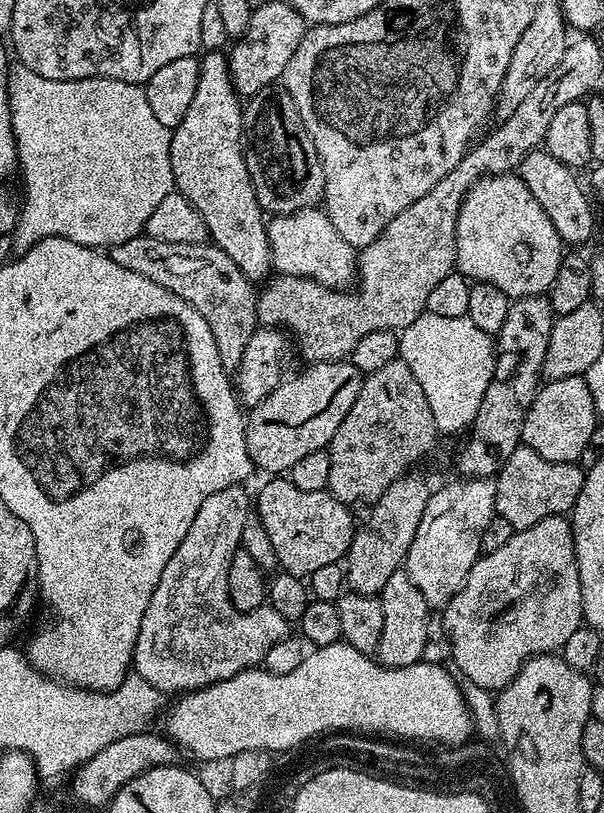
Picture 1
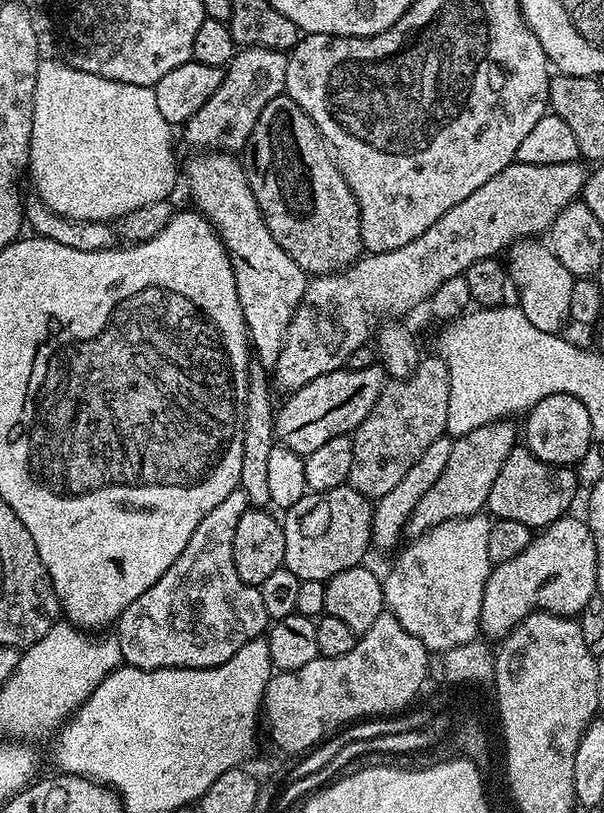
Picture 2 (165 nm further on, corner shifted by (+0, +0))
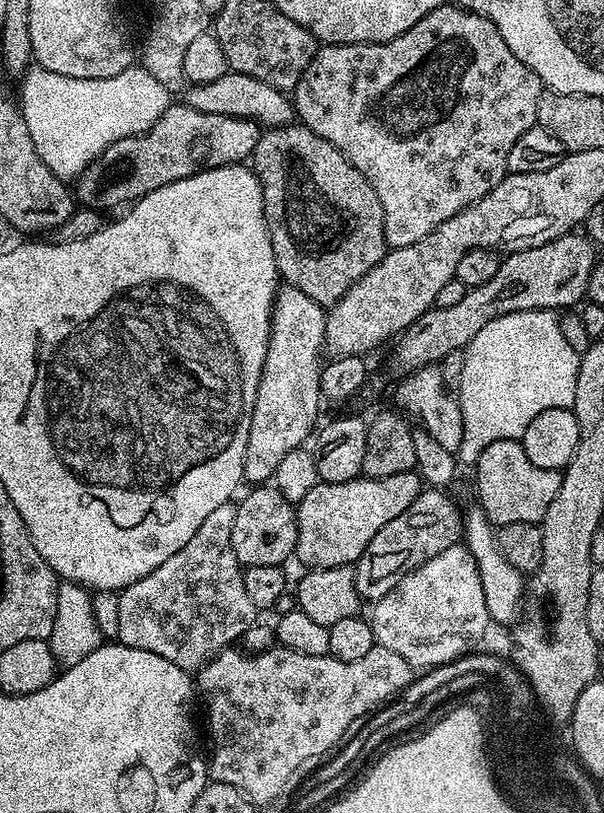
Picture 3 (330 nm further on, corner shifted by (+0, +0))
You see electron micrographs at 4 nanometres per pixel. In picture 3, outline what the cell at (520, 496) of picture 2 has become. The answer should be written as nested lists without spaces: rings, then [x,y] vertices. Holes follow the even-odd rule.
[[[503,440],[490,442],[486,450],[477,458],[474,465],[476,471],[476,496],[478,506],[486,514],[486,518],[494,526],[526,522],[540,524],[546,510],[550,510],[550,502],[554,502],[554,494],[558,494],[558,486],[562,486],[563,471],[555,468],[534,466],[530,458],[526,458],[526,450],[520,440]]]

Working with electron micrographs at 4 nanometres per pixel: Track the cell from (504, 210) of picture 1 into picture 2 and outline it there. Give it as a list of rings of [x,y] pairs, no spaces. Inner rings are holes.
[[[536,238],[517,240],[511,249],[512,261],[506,267],[514,292],[520,295],[518,307],[530,318],[530,323],[538,326],[538,330],[559,333],[563,324],[569,323],[570,294],[574,291],[574,277],[562,262],[552,253],[547,243],[539,244]]]

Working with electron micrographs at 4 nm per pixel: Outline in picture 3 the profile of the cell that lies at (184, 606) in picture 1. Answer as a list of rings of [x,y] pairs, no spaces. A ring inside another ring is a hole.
[[[235,503],[218,506],[218,510],[213,510],[206,522],[198,526],[198,534],[194,534],[194,538],[190,538],[174,558],[166,558],[158,570],[122,589],[118,602],[118,634],[115,637],[119,643],[138,650],[150,650],[150,654],[158,654],[158,658],[166,658],[166,662],[174,662],[174,666],[179,668],[199,670],[222,649],[233,647],[244,637],[246,630],[257,623],[258,609],[246,595],[242,566],[230,542],[235,513]]]

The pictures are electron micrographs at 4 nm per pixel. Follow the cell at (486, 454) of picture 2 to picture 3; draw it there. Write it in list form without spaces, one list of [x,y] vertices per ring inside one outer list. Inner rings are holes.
[[[424,490],[418,498],[394,522],[386,522],[374,538],[370,538],[370,546],[360,555],[354,565],[356,573],[356,589],[361,601],[375,602],[381,600],[406,574],[410,574],[422,562],[434,558],[434,554],[442,554],[442,550],[450,550],[450,546],[461,543],[464,535],[464,518],[461,509],[456,509],[454,501],[444,490]]]

